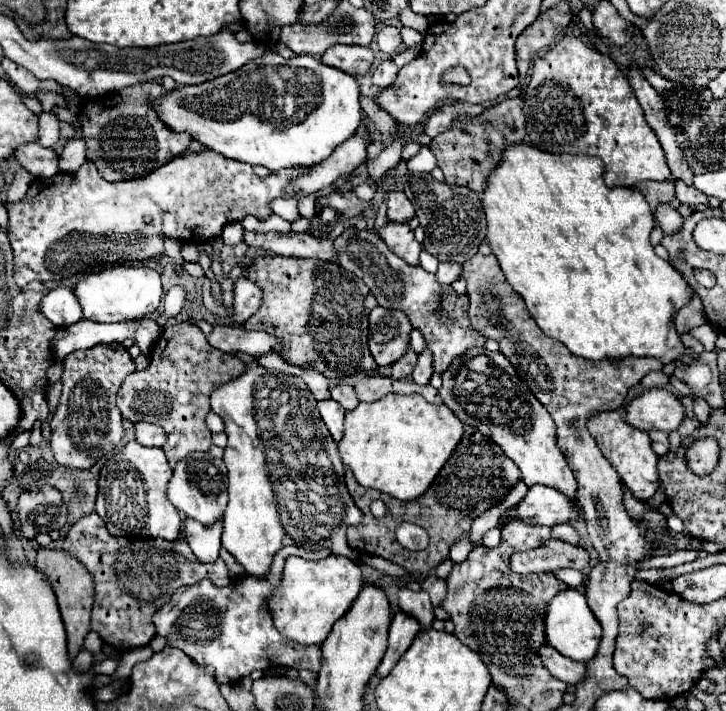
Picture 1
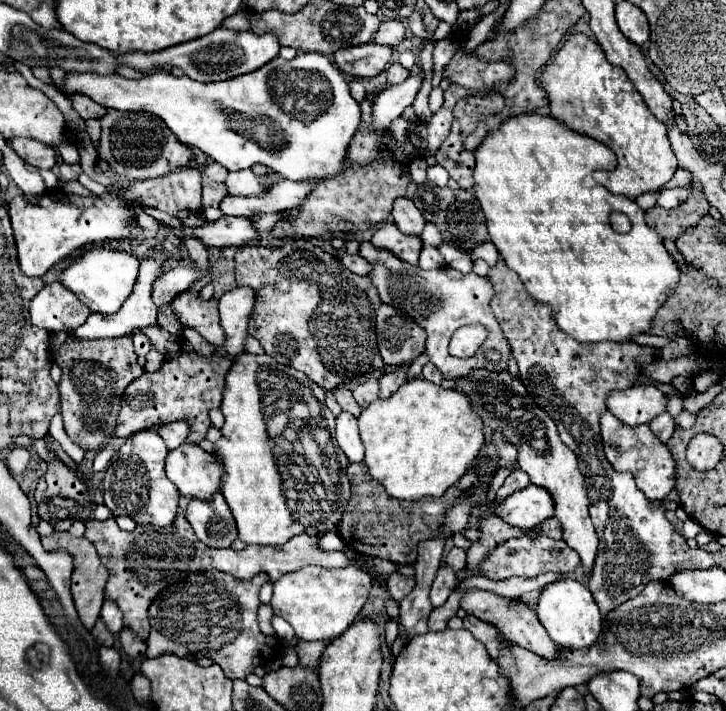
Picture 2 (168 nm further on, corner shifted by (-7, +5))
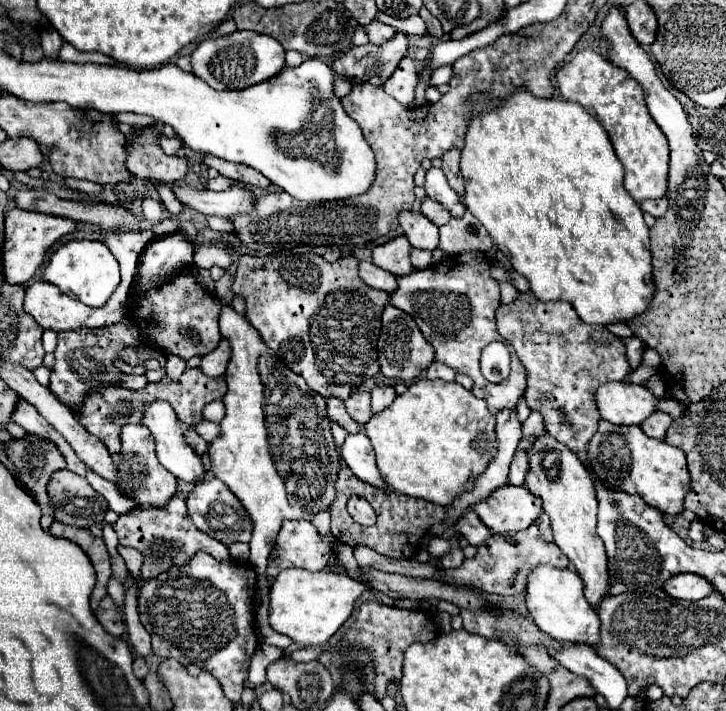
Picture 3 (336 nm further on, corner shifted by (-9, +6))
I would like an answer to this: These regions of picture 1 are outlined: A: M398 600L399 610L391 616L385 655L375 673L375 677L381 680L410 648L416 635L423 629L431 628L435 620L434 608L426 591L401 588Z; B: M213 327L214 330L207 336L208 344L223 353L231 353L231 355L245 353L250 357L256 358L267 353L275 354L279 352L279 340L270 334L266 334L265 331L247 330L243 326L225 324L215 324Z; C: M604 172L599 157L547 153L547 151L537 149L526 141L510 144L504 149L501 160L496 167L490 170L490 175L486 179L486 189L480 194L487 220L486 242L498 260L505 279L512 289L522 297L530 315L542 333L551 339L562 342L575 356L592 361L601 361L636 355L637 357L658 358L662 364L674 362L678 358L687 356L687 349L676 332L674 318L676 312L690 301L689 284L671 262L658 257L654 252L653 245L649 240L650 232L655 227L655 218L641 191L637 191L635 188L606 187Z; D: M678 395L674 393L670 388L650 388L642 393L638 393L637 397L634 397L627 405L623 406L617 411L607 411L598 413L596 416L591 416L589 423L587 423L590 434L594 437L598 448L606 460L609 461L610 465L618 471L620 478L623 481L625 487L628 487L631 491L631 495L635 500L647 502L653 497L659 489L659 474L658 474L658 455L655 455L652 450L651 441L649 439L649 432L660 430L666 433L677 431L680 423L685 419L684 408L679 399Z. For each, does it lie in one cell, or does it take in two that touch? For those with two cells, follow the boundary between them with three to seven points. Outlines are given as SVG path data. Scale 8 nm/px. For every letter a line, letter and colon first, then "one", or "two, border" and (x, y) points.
A: two, border (399, 610), (411, 614), (423, 628)
B: one
C: one
D: two, border (623, 408), (623, 418), (629, 424), (648, 432)

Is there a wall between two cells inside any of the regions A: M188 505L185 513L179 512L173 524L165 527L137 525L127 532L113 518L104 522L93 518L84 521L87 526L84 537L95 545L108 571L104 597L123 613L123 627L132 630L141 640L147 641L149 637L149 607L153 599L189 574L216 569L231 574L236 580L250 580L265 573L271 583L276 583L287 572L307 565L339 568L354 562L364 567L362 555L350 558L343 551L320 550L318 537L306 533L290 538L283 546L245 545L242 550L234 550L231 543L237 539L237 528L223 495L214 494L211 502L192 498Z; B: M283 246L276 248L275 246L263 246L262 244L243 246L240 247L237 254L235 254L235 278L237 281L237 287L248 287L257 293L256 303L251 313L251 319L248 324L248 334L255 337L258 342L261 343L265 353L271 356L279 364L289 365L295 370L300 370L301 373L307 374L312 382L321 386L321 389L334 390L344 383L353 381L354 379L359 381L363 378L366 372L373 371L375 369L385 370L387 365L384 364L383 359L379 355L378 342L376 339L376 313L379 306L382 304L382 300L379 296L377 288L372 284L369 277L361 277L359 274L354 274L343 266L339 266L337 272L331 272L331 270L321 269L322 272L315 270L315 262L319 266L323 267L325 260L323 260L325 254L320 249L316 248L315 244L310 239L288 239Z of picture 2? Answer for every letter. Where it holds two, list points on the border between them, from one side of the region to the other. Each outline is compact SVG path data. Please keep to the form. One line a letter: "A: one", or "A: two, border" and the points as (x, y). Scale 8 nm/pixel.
A: two, border (185, 513), (194, 535), (201, 542), (209, 547), (230, 547)
B: one

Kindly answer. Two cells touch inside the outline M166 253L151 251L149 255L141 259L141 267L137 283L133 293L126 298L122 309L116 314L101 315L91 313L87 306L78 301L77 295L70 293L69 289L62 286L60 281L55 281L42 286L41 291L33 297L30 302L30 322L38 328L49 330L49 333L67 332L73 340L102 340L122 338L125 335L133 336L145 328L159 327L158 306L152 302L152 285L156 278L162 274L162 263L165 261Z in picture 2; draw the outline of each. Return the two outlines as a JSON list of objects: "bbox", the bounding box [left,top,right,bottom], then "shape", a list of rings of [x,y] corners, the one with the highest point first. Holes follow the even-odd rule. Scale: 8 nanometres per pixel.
[{"bbox":[69,251,166,340],"shape":[[[151,251],[149,255],[141,259],[141,267],[137,283],[135,283],[133,293],[126,298],[122,309],[116,314],[101,315],[99,313],[91,313],[87,320],[78,326],[78,329],[69,332],[69,338],[73,340],[102,340],[112,338],[122,338],[125,335],[133,336],[138,331],[145,328],[159,327],[158,322],[158,306],[152,302],[152,285],[156,278],[162,274],[162,263],[165,261],[166,253],[158,253]]]},{"bbox":[30,281,91,333],"shape":[[[55,281],[42,286],[41,291],[30,302],[30,322],[49,333],[72,332],[87,320],[91,310],[78,301],[77,295],[70,293]]]}]

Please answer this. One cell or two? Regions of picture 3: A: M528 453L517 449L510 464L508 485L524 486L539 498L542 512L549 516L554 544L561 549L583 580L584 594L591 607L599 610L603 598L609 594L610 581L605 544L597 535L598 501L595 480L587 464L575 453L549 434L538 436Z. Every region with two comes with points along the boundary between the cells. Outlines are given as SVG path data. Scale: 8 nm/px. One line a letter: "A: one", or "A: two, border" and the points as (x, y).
A: two, border (528, 453), (529, 468), (523, 483), (524, 485)

